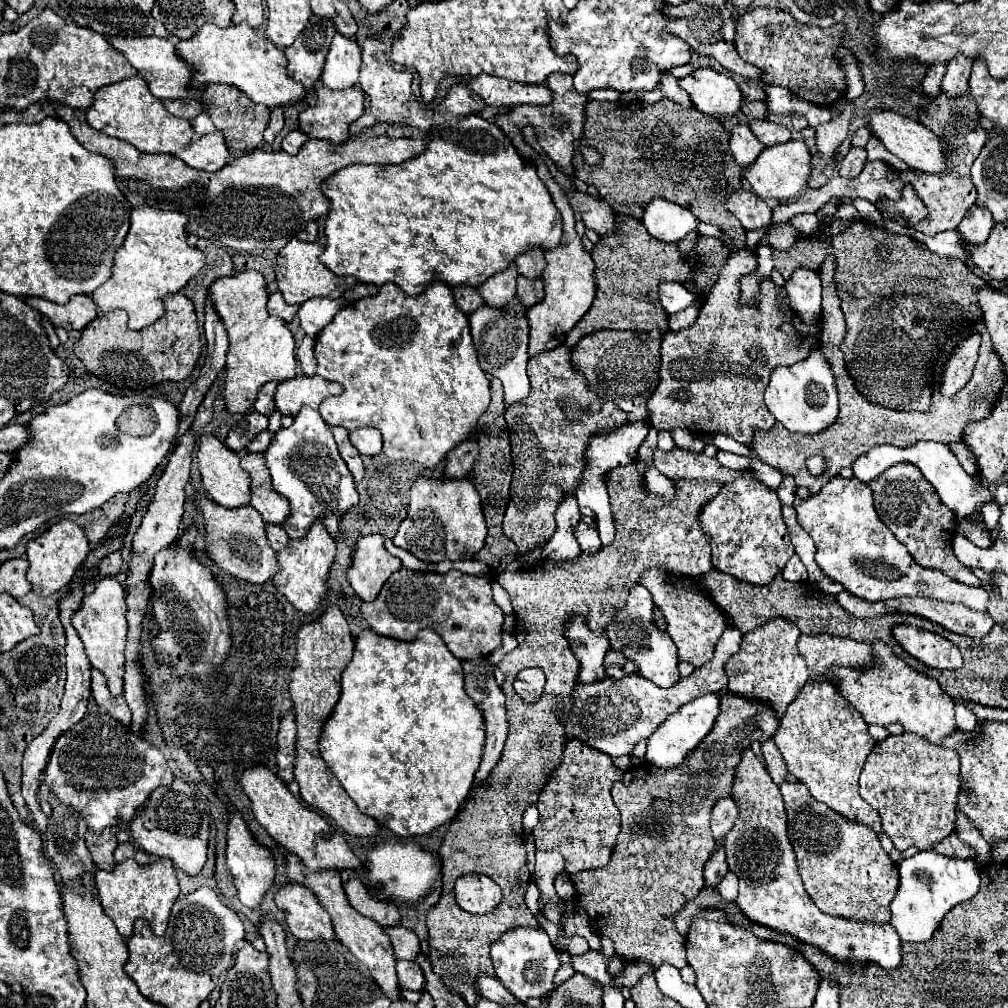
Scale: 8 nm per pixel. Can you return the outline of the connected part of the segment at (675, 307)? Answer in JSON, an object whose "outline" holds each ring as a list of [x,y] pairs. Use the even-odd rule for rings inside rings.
{"outline":[[[665,282],[661,286],[659,294],[661,294],[663,308],[669,314],[677,314],[677,312],[693,306],[695,302],[699,302],[691,290],[687,290],[683,284],[677,284],[677,282]]]}

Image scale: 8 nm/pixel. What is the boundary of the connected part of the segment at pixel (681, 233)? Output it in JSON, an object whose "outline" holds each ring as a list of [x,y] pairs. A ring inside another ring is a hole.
{"outline":[[[653,198],[643,214],[643,226],[663,242],[679,242],[689,232],[697,232],[699,220],[683,206],[665,198]]]}

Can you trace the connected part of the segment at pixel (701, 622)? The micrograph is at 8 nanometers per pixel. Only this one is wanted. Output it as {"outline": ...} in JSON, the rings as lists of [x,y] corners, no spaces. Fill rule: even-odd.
{"outline":[[[649,570],[641,576],[641,584],[653,594],[655,604],[663,610],[667,620],[667,632],[671,640],[675,642],[679,654],[679,660],[691,662],[695,668],[703,666],[713,658],[715,642],[721,638],[723,630],[727,628],[727,618],[721,614],[721,610],[711,602],[707,594],[703,594],[697,588],[689,586],[675,586],[675,582],[669,582],[669,576],[661,570]]]}

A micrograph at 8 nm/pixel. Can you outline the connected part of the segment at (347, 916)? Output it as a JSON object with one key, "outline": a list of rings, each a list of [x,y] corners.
{"outline":[[[287,854],[287,876],[293,880],[293,882],[299,882],[303,886],[307,886],[311,892],[317,894],[319,902],[325,906],[325,910],[331,914],[331,920],[333,920],[333,928],[335,928],[335,934],[339,938],[339,942],[343,942],[343,946],[349,948],[349,952],[353,956],[357,956],[371,972],[371,976],[375,978],[375,982],[379,984],[381,992],[391,1000],[391,1002],[397,1002],[397,1000],[403,1000],[401,996],[401,988],[397,984],[397,972],[395,972],[395,956],[393,956],[393,946],[391,946],[391,940],[387,938],[387,934],[383,932],[383,928],[371,920],[371,918],[363,918],[347,900],[345,896],[345,890],[343,890],[343,882],[341,882],[341,876],[339,872],[335,870],[325,870],[325,872],[309,872],[295,854]]]}

